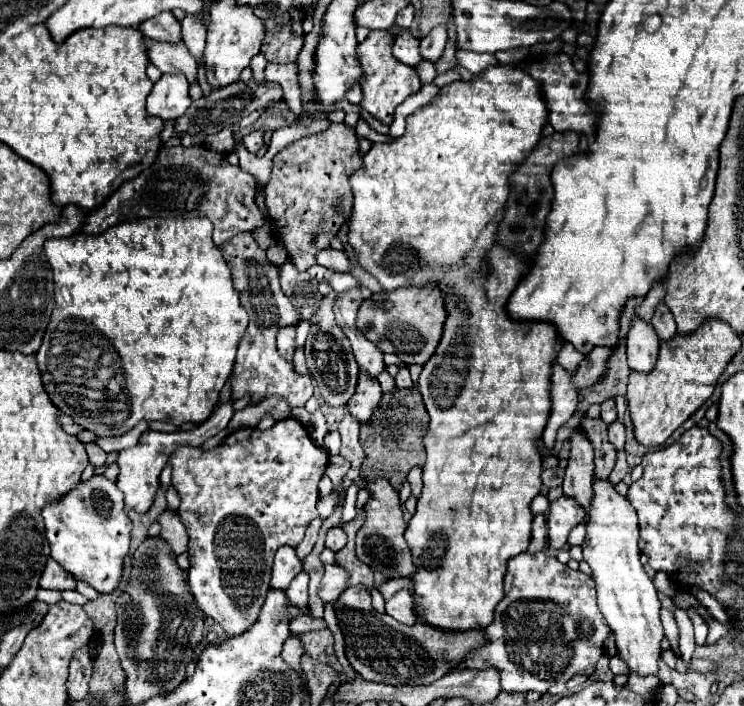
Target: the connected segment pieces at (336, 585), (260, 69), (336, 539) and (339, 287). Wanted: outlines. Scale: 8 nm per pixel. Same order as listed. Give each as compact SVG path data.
M339 564L325 566L325 576L319 586L319 598L325 604L333 604L339 598L339 594L345 590L347 582L349 582L349 574Z
M257 54L253 60L251 60L251 70L253 70L253 80L257 82L267 82L263 72L265 72L265 66L267 66L267 60L263 54Z
M331 528L331 530L327 532L327 542L325 542L325 546L327 546L329 550L339 552L339 550L345 546L345 542L347 542L347 534L345 534L341 528Z
M335 272L333 280L329 280L329 284L331 284L331 288L333 288L335 292L347 292L347 290L359 286L359 282L357 282L351 274L347 274L347 272L345 272L345 274L337 274L337 272Z

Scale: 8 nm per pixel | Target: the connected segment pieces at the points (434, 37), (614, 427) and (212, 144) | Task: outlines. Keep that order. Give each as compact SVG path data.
M445 26L433 28L433 30L419 42L421 58L435 64L435 62L441 58L445 44L447 44L447 30L445 30Z
M619 420L609 426L609 442L613 444L615 450L621 450L625 446L625 428Z
M223 128L221 132L217 132L213 136L207 136L205 138L205 146L211 148L211 150L217 150L217 152L231 152L231 148L233 148L231 130Z

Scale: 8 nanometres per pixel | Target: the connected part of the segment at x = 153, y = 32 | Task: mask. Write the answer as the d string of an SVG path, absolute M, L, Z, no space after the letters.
M171 12L157 14L145 22L141 22L139 30L157 42L169 42L169 44L179 44L181 42L181 24Z

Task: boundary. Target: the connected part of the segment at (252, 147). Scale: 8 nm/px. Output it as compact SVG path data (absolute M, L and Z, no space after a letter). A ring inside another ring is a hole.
M261 130L251 132L251 134L247 134L241 142L243 142L243 146L245 146L249 152L257 154L257 152L263 148L263 132L261 132Z

